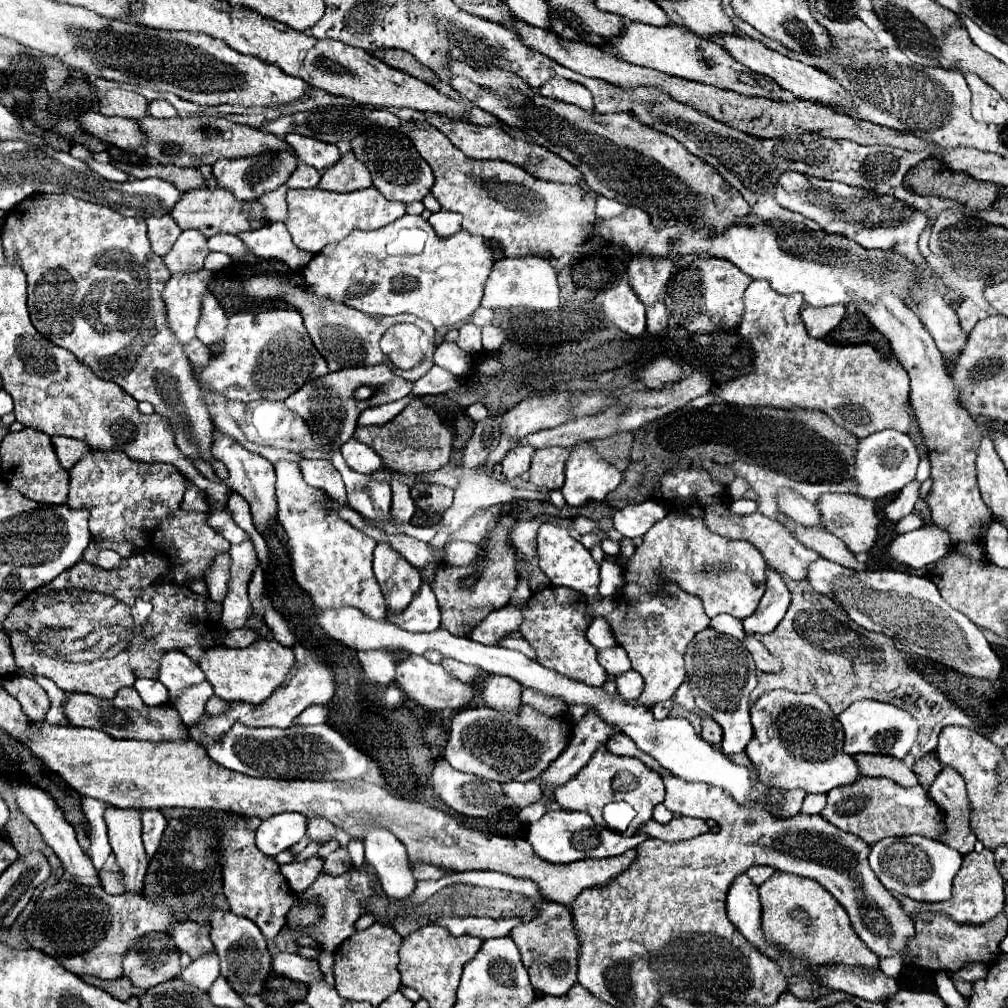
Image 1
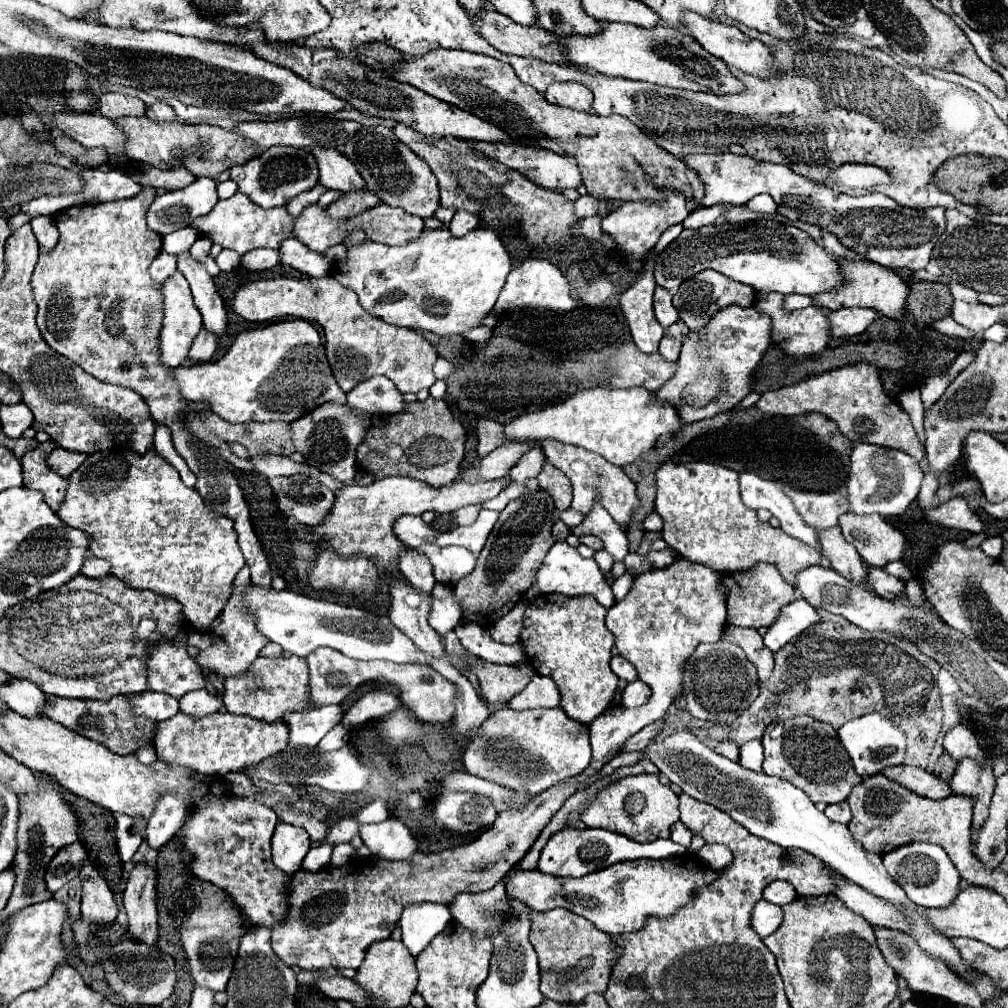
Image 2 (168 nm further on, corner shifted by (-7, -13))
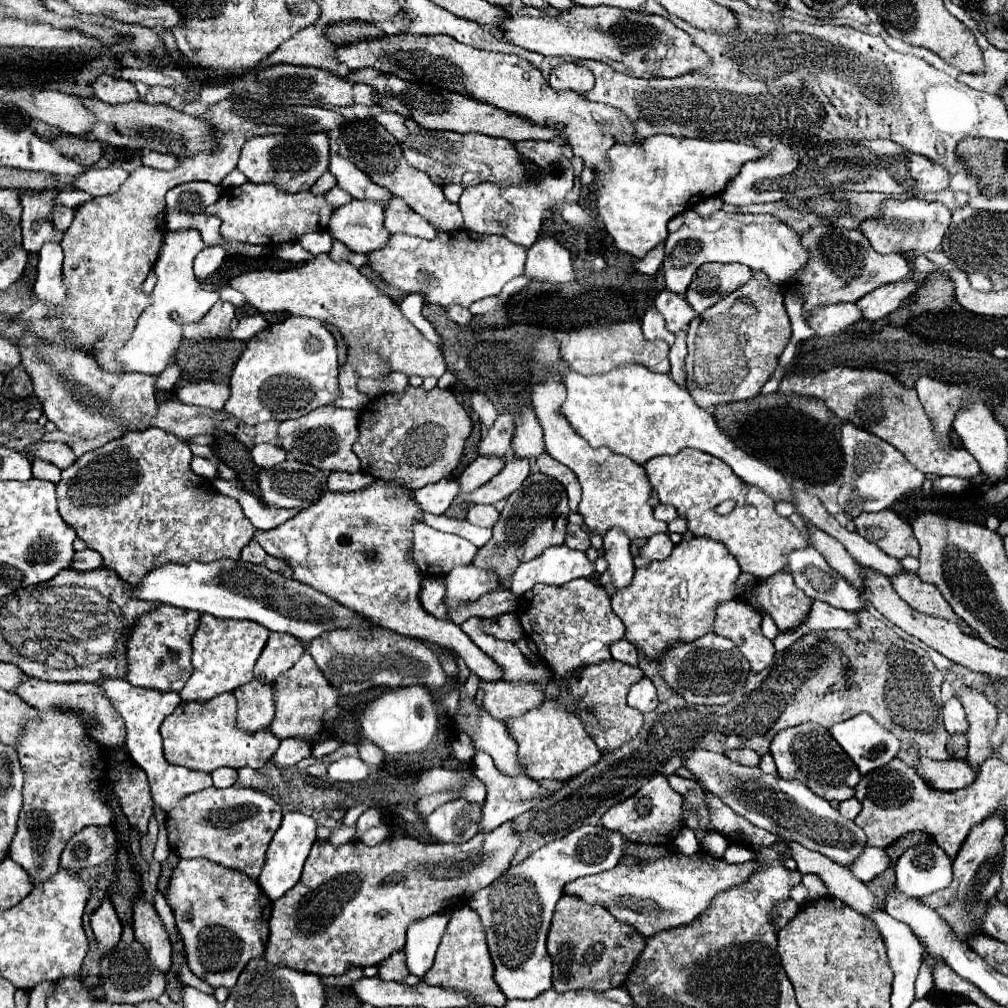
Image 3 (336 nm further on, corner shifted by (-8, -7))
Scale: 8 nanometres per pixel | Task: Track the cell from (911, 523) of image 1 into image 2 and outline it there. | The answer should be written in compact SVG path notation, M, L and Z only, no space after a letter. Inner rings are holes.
M956 497L944 505L940 505L938 509L926 513L926 519L934 525L942 525L942 527L952 527L952 529L964 529L970 533L980 533L984 531L984 523L978 517L978 513L974 513L968 507L968 501L964 497Z

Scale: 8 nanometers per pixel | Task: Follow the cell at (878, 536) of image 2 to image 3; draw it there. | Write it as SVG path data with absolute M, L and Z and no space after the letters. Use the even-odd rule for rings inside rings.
M889 509L879 513L861 513L853 519L853 523L863 539L867 539L869 543L877 543L881 551L893 555L895 559L919 555L919 543L913 535L911 525Z

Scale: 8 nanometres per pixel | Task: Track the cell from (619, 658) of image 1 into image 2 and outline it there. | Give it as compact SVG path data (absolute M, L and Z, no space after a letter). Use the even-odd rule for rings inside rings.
M622 655L612 657L610 667L612 667L612 671L614 671L620 679L624 679L624 681L636 681L636 679L638 679L634 665L632 665L630 661L626 661Z

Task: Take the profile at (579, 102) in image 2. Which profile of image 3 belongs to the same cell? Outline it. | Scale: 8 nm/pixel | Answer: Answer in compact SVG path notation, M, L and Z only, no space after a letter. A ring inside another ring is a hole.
M563 63L551 71L549 85L555 91L575 91L575 93L587 93L593 89L593 73L585 67L579 67L575 63Z

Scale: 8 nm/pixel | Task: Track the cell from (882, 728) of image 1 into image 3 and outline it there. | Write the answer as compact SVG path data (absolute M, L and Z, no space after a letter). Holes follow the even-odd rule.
M859 713L847 721L841 721L829 731L853 759L861 775L895 759L901 747L901 741L867 713Z

